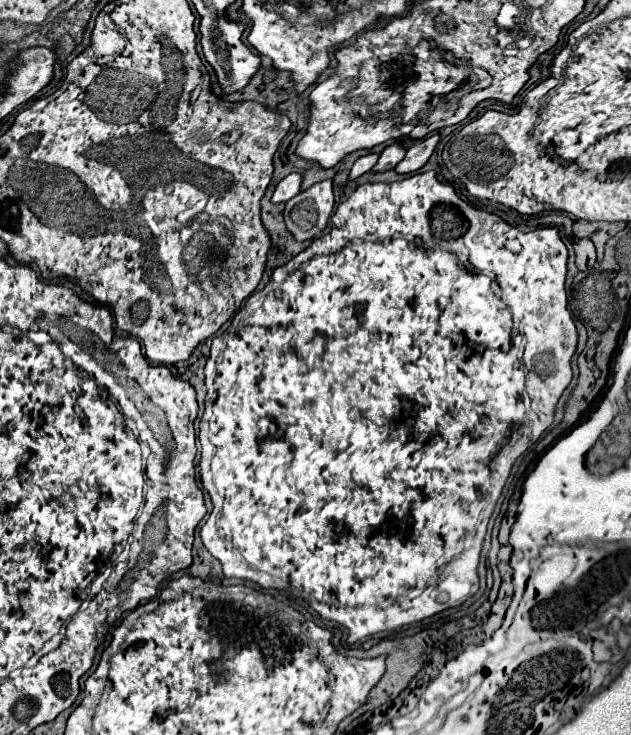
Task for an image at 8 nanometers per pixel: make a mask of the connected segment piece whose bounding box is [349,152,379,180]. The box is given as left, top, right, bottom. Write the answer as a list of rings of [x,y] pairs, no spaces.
[[[369,152],[369,154],[361,156],[361,158],[357,158],[357,162],[355,162],[353,168],[351,168],[351,178],[349,178],[349,180],[355,180],[355,178],[359,178],[361,174],[369,172],[369,170],[377,164],[377,158],[379,158],[379,154],[375,154],[375,152]]]

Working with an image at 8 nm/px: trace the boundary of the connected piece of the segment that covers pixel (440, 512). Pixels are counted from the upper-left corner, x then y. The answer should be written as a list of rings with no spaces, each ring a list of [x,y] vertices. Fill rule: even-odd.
[[[435,172],[413,174],[391,184],[367,182],[341,202],[331,216],[331,230],[315,238],[309,248],[293,256],[287,264],[275,268],[269,284],[261,292],[255,292],[233,316],[229,328],[211,341],[209,360],[205,364],[205,414],[199,424],[199,442],[203,446],[199,470],[209,496],[221,496],[211,498],[214,507],[201,528],[203,544],[215,556],[217,562],[213,563],[220,566],[218,580],[251,581],[261,588],[285,590],[295,598],[299,598],[301,592],[301,600],[307,600],[321,618],[333,620],[349,630],[348,644],[356,643],[363,636],[419,622],[473,596],[479,589],[477,570],[487,525],[511,472],[509,468],[529,444],[537,442],[553,424],[555,404],[571,382],[571,356],[577,348],[577,330],[565,290],[567,256],[567,246],[555,226],[543,226],[541,232],[521,232],[497,214],[477,210],[463,202],[453,184],[441,184]],[[451,208],[455,208],[461,218],[451,218],[451,214],[457,214]],[[441,216],[447,216],[447,224],[437,224]]]

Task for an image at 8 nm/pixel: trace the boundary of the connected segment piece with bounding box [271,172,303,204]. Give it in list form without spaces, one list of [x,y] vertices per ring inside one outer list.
[[[291,172],[289,176],[285,176],[285,178],[277,184],[271,202],[275,202],[275,204],[277,204],[277,202],[285,202],[285,200],[293,198],[295,194],[299,194],[301,182],[303,182],[303,174],[301,174],[301,172]]]

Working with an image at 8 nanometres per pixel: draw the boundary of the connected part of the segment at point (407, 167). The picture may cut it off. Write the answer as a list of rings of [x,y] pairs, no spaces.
[[[433,132],[433,134],[429,134],[427,138],[415,142],[415,144],[407,150],[405,158],[395,166],[395,170],[401,172],[401,174],[407,174],[407,172],[415,172],[415,170],[419,170],[421,166],[425,166],[425,162],[427,162],[429,156],[433,154],[435,146],[439,144],[439,138],[441,138],[439,132]]]

